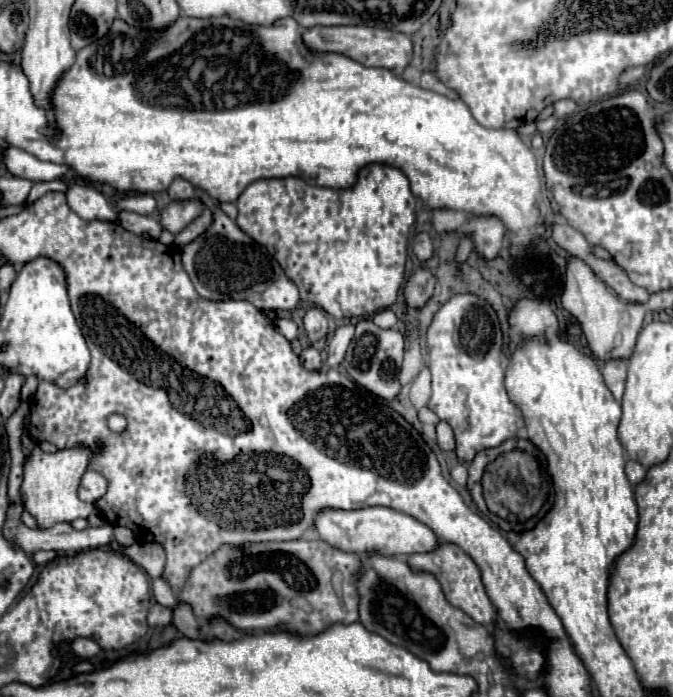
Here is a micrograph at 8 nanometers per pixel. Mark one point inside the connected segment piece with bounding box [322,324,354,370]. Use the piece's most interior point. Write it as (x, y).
(342, 336)

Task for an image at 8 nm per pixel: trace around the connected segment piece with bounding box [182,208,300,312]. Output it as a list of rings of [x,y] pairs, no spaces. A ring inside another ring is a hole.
[[[214,208],[210,228],[182,248],[182,264],[202,298],[246,300],[258,306],[258,310],[282,312],[294,310],[300,300],[298,288],[286,278],[284,270],[270,256],[270,252],[242,232],[220,208]]]

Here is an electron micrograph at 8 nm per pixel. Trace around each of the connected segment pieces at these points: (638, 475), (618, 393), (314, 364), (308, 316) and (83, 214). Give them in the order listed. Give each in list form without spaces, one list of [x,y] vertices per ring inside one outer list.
[[[628,460],[628,464],[626,464],[626,476],[628,476],[628,480],[636,486],[636,484],[642,482],[642,478],[646,476],[646,468],[644,468],[642,464],[638,464],[638,462]]]
[[[606,362],[602,364],[602,378],[608,390],[614,394],[616,400],[622,398],[624,382],[626,382],[626,362]]]
[[[306,348],[302,352],[300,360],[302,360],[306,370],[320,370],[320,366],[322,366],[322,356],[320,356],[320,352],[316,348]]]
[[[310,308],[304,314],[304,330],[310,342],[318,342],[328,334],[328,320],[322,308]]]
[[[78,184],[70,186],[68,192],[66,192],[66,200],[68,200],[68,206],[80,218],[110,220],[110,222],[114,222],[118,218],[116,210],[106,202],[106,198],[90,186],[78,186]]]

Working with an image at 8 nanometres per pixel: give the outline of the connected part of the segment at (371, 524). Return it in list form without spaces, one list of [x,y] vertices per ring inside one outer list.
[[[372,506],[372,508],[350,510],[350,512],[322,510],[322,514],[318,514],[316,530],[320,538],[332,544],[334,548],[344,552],[350,550],[356,554],[364,554],[366,550],[378,550],[390,556],[410,556],[416,552],[432,552],[440,544],[438,536],[424,522],[416,520],[410,514],[404,514],[386,506]]]

